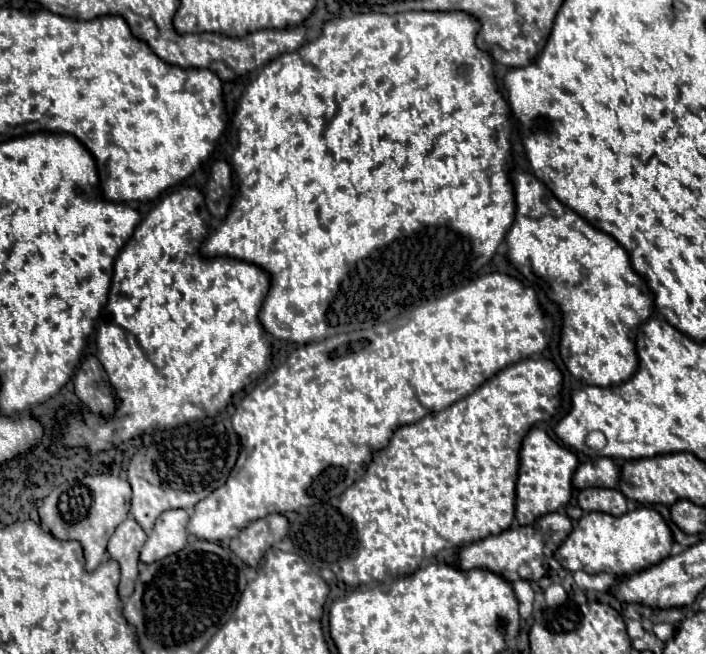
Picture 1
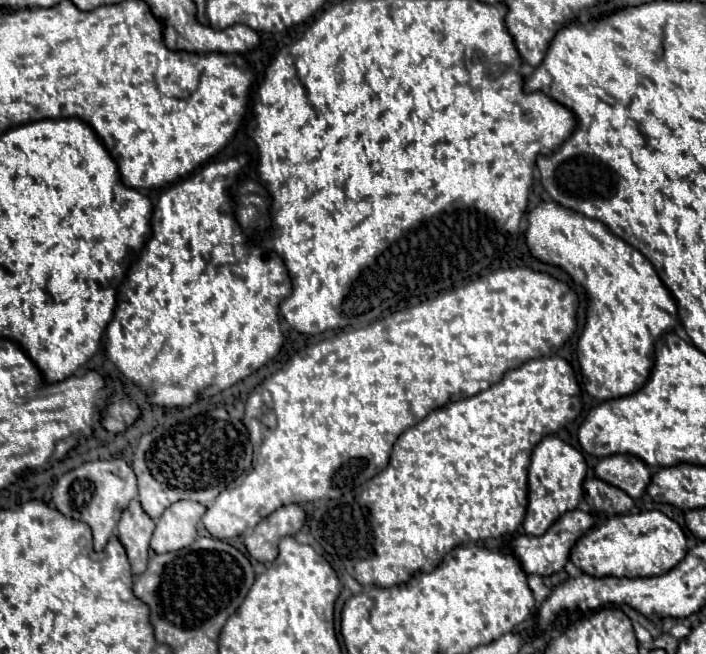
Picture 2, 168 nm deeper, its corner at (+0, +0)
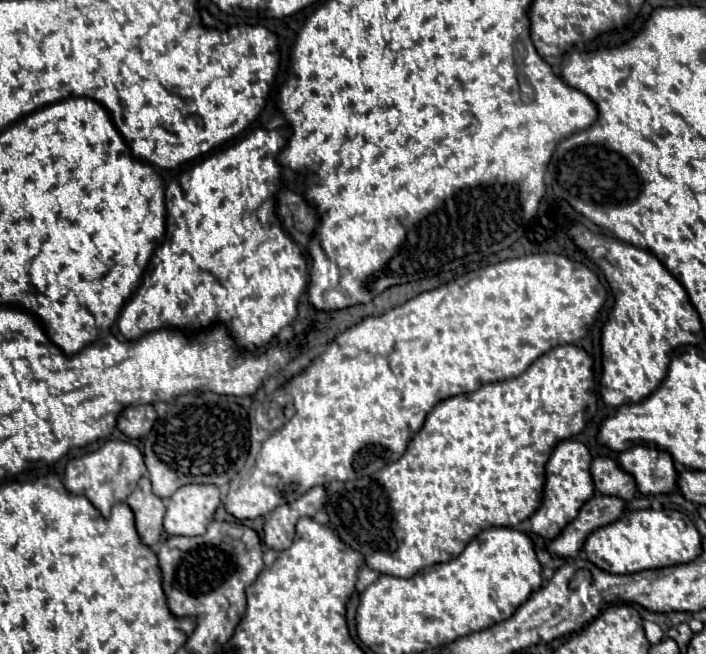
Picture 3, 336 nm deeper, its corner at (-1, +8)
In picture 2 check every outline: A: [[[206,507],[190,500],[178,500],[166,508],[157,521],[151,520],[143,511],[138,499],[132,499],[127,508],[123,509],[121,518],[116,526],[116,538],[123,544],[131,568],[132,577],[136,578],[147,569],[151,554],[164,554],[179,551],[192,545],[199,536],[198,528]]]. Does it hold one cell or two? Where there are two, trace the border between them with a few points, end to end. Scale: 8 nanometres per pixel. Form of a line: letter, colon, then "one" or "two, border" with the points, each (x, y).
A: two, border (155, 522), (149, 541), (151, 553)

